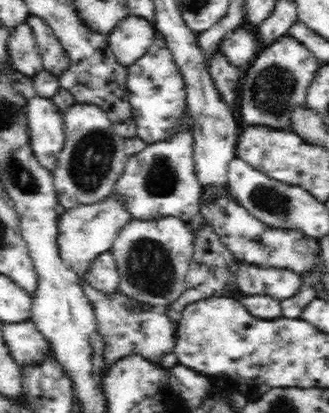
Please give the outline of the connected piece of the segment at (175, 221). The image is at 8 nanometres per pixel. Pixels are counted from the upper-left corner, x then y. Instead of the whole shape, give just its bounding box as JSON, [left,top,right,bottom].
[111,218,194,310]

